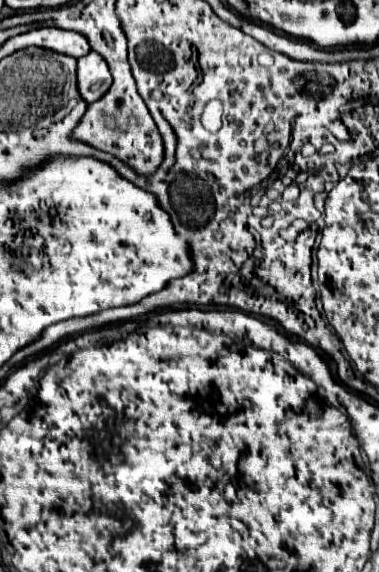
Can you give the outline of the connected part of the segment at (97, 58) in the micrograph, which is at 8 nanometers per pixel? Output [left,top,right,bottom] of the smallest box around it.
[78,50,112,104]

